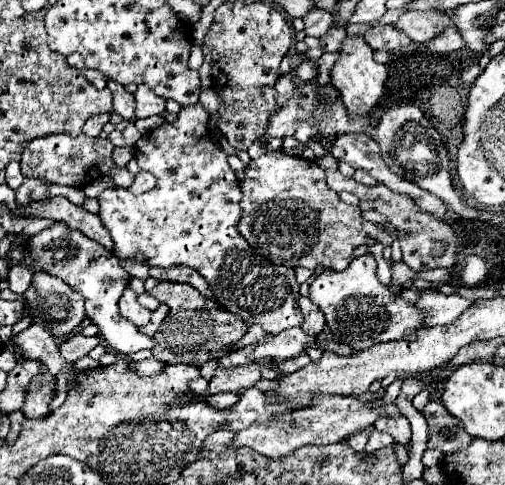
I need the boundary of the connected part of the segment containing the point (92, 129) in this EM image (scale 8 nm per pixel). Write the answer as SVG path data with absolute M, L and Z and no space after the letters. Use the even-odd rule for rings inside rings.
M103 113L103 115L95 115L95 117L89 117L83 125L83 133L89 135L89 137L99 137L103 125L109 121L109 113Z

